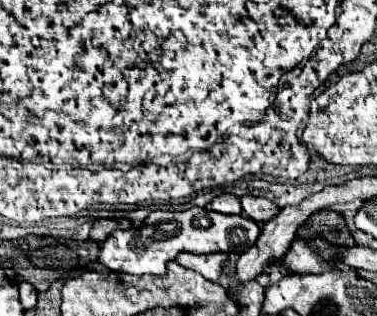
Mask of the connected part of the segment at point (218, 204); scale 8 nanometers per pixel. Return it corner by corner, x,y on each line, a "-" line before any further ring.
219,193
217,197
213,197
211,209
221,211
221,213
241,213
243,211
241,203
239,203
239,197
235,197
231,193

